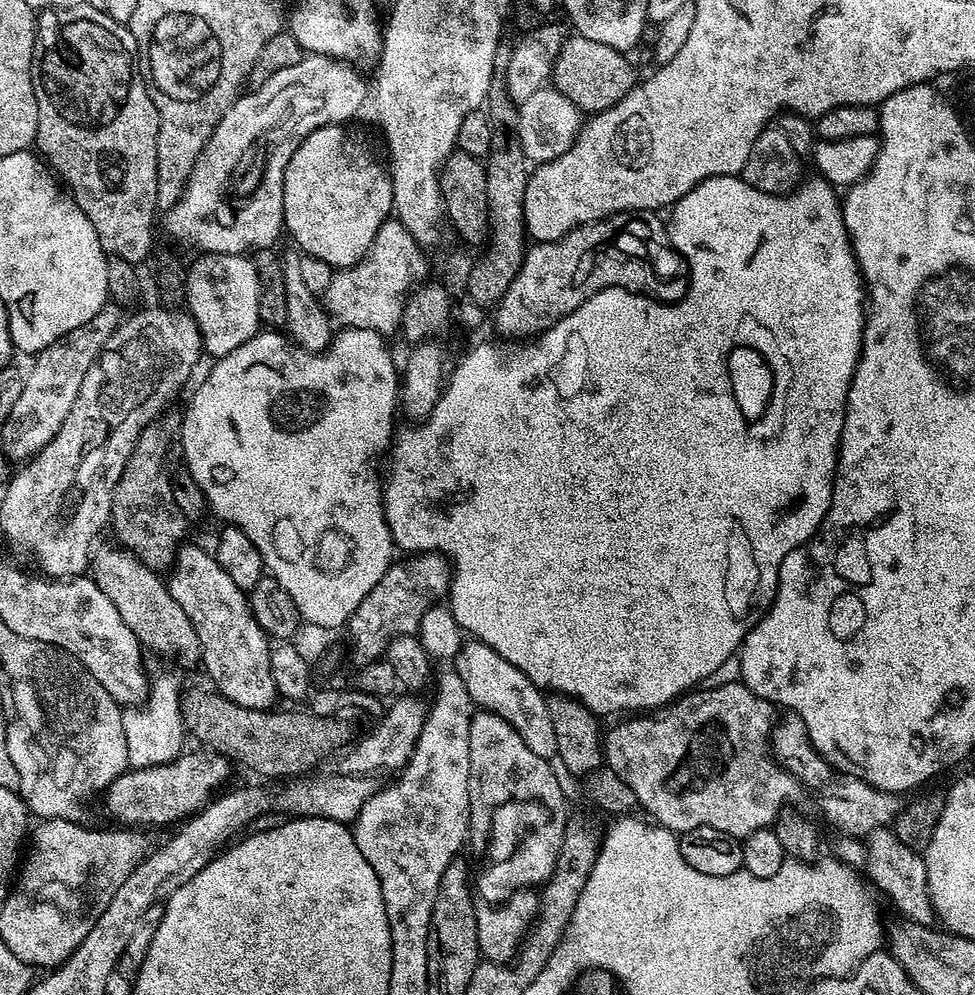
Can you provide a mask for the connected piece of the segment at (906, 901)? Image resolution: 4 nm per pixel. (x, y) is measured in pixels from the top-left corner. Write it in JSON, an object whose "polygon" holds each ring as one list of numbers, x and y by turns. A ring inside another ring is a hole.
{"polygon":[[888,826,877,829,870,841,872,845,869,843,866,848,866,869,871,887,877,893,885,892,892,899,893,906,901,912,901,917,914,924,931,925,934,913,928,893,928,867,924,864,923,855,917,849,906,846,906,842,902,842,902,838,898,838,898,834]]}

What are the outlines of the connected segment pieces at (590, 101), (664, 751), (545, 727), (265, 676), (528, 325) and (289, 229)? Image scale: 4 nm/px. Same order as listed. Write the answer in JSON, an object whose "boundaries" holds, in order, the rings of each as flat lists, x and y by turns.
{"boundaries":[[[572,34,565,39,556,65,552,67,551,83,559,92,566,94,566,98,570,98,570,102,574,102,581,113,604,112,626,98,626,94,630,94,630,90,638,82,638,75,636,76,628,59,625,53,614,50,614,46,602,46,602,42]],[[743,682,735,683,720,684,717,688,705,687,703,690,693,690,679,697,663,713,663,715,665,714,664,717,660,717,660,714,644,714,639,718,628,718,625,719,628,720,625,724,620,724,617,728,610,729,608,734,606,732,606,735,603,737,603,759,606,761,607,767,612,768,614,774,618,774,622,778,622,781,626,782,627,786,630,786,630,789,637,796,639,807,643,810,645,808,653,816,649,817,659,827,669,828,670,831,677,834,683,834,690,830,698,830,699,828,713,828,714,830,722,830,731,836,743,838,754,834,754,830,762,830,763,828,772,826,776,821,777,814,784,807,800,804,801,784,786,769,781,768,777,764,770,751,770,733,778,719,777,705,770,703,766,698,758,698,758,694,750,691]],[[475,638,469,639,457,653,454,670,464,677,466,690,477,709,494,712,510,722,510,726,518,730,522,742,526,742,526,746,530,746,530,750,534,750,538,758,551,761,557,755,557,735,545,693,532,684,530,678,522,674,522,670,506,662,506,658,502,658,490,646]],[[181,547,176,553,176,563,171,565,170,573,166,583,170,594,186,610,186,618,194,626,198,634,198,642,202,653,202,668,208,671,208,676,213,680,215,691,223,695,230,702,238,706,268,710,278,700,278,693,274,682,274,674,271,673,270,637,258,626,258,622,252,613,252,606,245,589,234,586,230,574,222,570,222,566,216,560,211,551,204,548]],[[637,210,635,212,615,212,614,215,606,217,604,220,595,220,592,224,584,224,581,228,570,230,562,238,557,240,542,240,533,243,531,247,524,253,524,261,518,270,518,274,514,278,514,282,510,282,510,286,506,290,506,294,500,299,499,304,495,305,496,312,496,328,504,336,518,336,514,338,535,338,544,332,550,326,554,326,562,318,566,318,566,314,570,314,574,310,578,310,578,306,582,306,582,302,586,302,586,298,590,298,594,294,598,294,607,288,626,288,629,292,642,292,653,298,668,298,672,292,672,288,668,283,672,280,672,272,676,272,679,268,685,267,684,257,680,255,672,246,672,241,668,239,668,230,665,221,660,221,655,211]],[[327,124,318,130,314,130,302,142,302,146,298,146,298,150,294,151,294,156,290,158,289,165,285,168,284,178,284,225,287,235,292,235,292,240,297,249,305,256,313,256,315,260,321,260,329,264,334,270,342,268,352,268,366,254,366,250,370,250,370,246,374,242,374,234,378,234,378,230,384,225,385,220,393,215,392,207,392,178,389,169,376,161,376,156,359,140,356,136,351,136,347,132,344,124]]]}

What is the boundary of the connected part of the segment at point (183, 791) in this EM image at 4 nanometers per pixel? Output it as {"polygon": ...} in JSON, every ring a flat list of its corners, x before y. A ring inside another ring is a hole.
{"polygon":[[211,750,185,751,168,764,135,768,123,772,103,793,104,808,120,826,174,824,196,815,225,787,233,766,230,760],[220,788,220,789,219,789]]}

